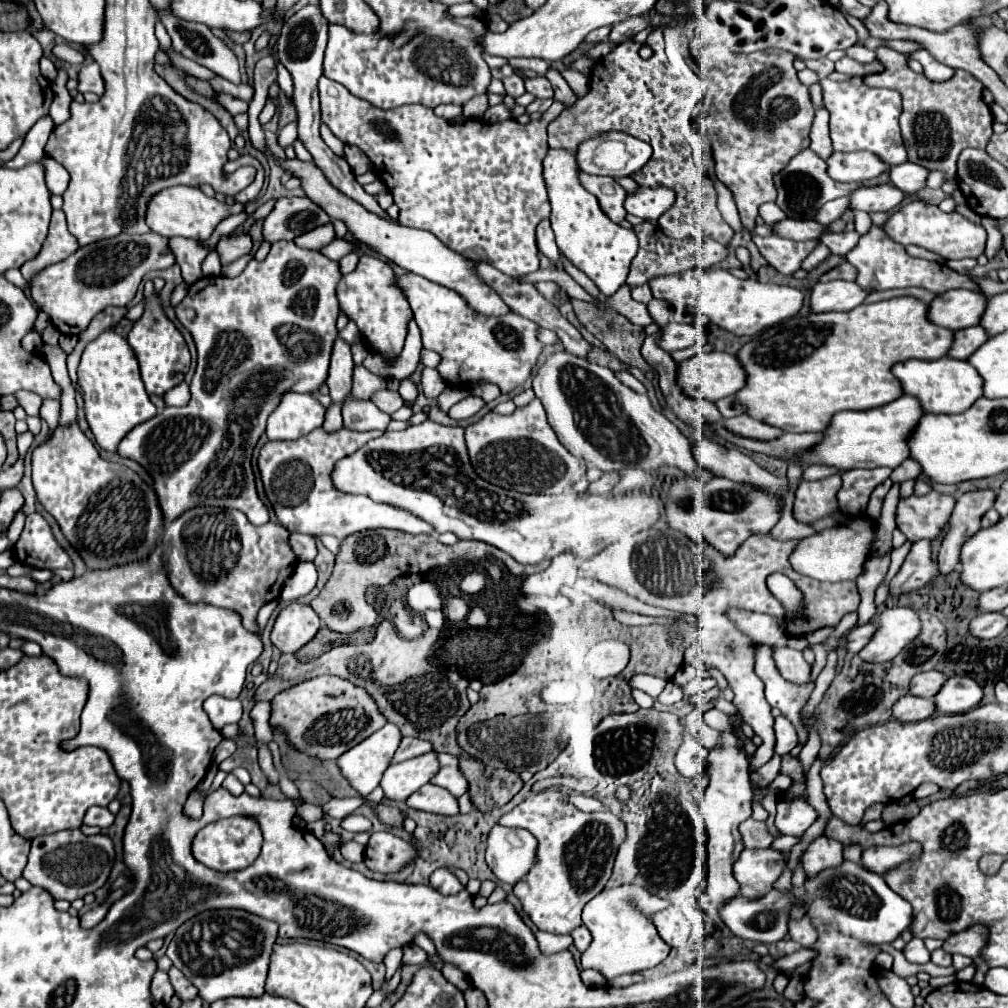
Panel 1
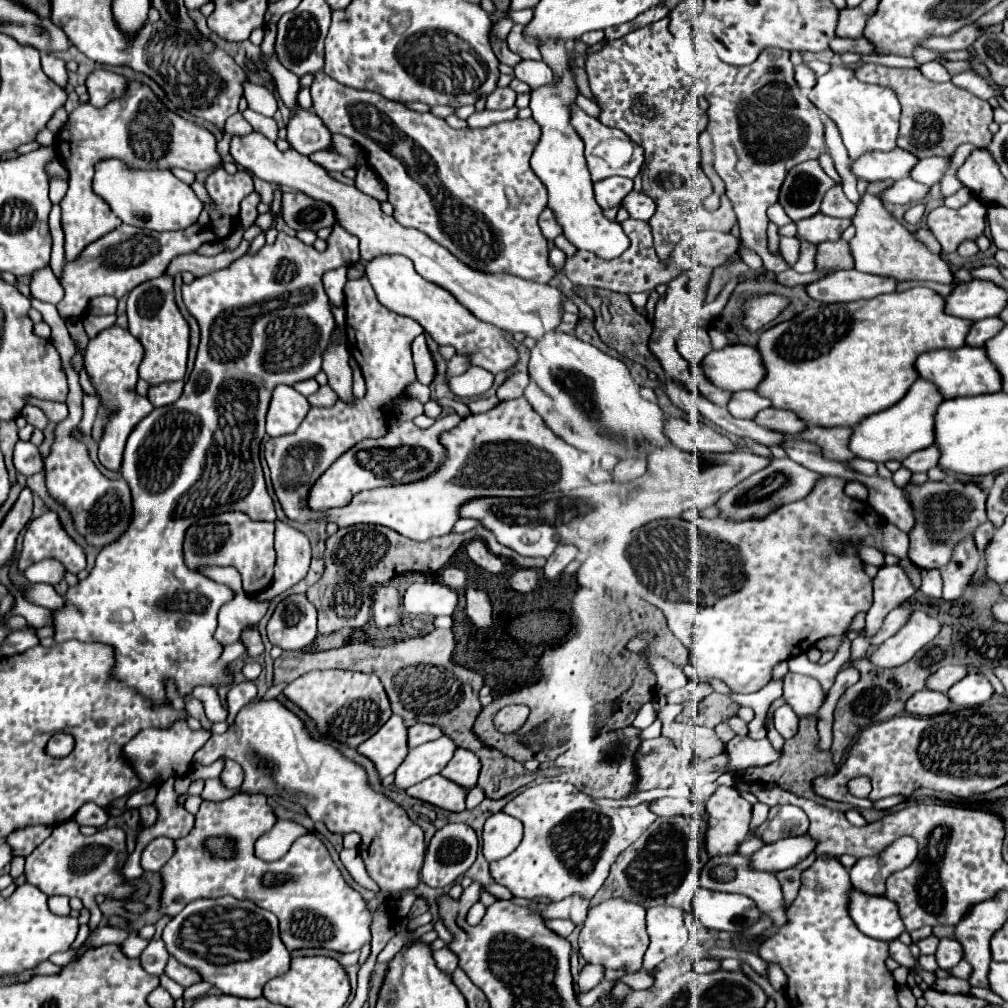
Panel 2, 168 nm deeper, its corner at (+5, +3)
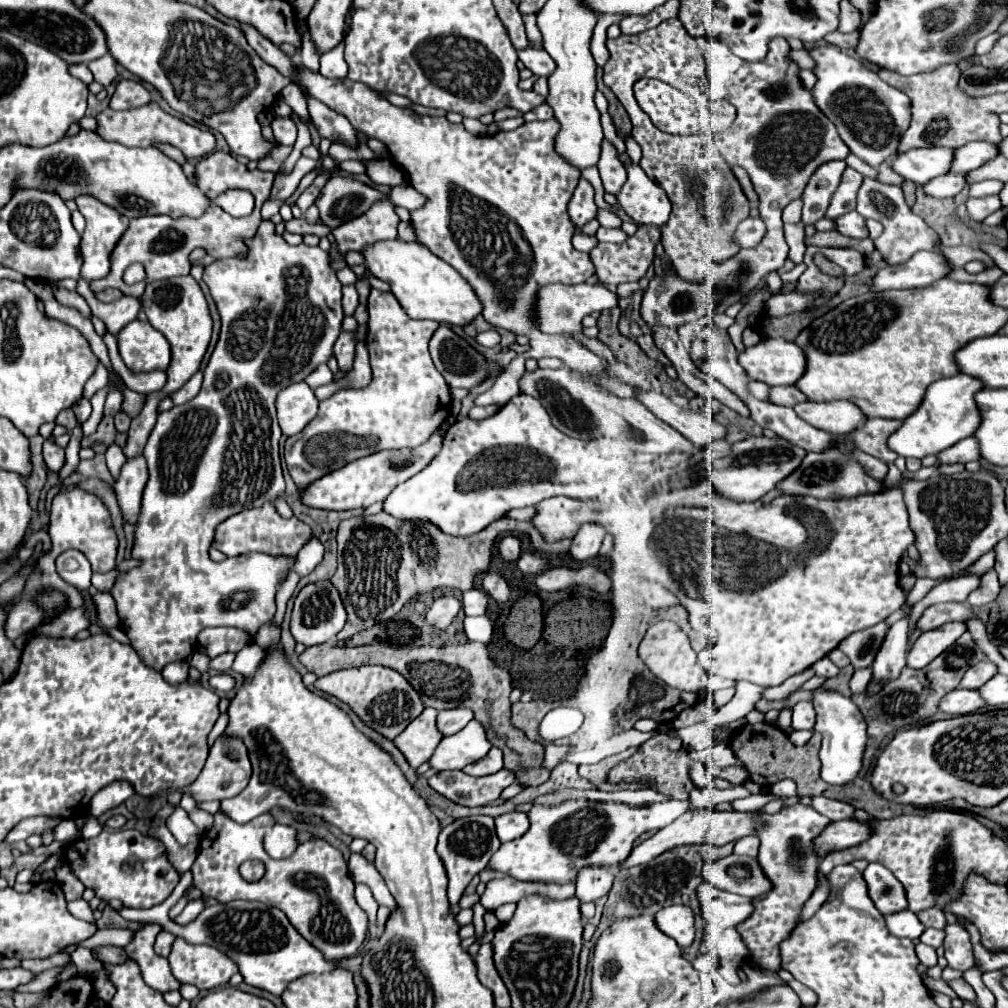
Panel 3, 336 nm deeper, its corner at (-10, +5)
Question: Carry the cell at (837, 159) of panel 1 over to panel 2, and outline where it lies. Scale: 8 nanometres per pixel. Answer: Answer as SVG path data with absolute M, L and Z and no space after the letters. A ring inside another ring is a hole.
M896 147L888 153L866 153L858 161L852 163L852 171L858 179L866 181L884 181L884 179L906 179L910 177L912 167L918 163L916 155Z

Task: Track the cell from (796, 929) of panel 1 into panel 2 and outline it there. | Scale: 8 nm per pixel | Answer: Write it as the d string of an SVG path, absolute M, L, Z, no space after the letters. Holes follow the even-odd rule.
M718 855L716 859L708 859L708 863L702 867L700 871L700 885L704 889L712 889L712 891L726 891L726 893L740 893L740 895L746 895L750 897L756 907L762 911L762 913L768 913L772 919L774 919L774 925L782 927L786 925L786 911L784 911L784 899L782 899L782 889L780 889L780 883L774 875L770 873L764 873L764 871L756 871L752 865L750 865L750 859L742 857L742 855ZM720 863L728 863L732 867L736 867L736 879L734 881L728 881L728 883L716 883L712 877L710 877L710 869L714 865L720 865Z

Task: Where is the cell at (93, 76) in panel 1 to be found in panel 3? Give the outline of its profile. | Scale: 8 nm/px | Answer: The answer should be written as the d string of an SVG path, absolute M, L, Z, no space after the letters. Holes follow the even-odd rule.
M121 79L115 85L115 93L111 95L109 107L115 111L135 109L141 105L147 105L149 101L151 101L151 97L149 97L149 91L143 87L143 83L131 81L131 79Z

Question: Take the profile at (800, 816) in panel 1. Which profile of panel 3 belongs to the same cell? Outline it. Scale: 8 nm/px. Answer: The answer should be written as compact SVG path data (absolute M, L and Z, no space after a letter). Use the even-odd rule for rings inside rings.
M801 803L789 805L775 815L757 811L753 813L753 817L755 821L761 821L761 827L755 833L761 841L757 859L759 865L763 865L763 873L771 877L775 889L771 889L767 897L755 897L753 915L747 921L743 921L743 925L737 925L737 931L741 933L745 945L749 947L751 959L765 969L777 971L781 967L779 943L793 931L803 903L811 897L813 889L817 887L819 859L811 851L811 841L829 825L829 819L817 813L811 805Z

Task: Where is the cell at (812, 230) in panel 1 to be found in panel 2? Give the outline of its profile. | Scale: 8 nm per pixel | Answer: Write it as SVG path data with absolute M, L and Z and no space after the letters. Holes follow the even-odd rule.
M816 213L814 217L798 221L798 235L810 243L838 241L848 225L850 225L850 219L836 219L824 213Z

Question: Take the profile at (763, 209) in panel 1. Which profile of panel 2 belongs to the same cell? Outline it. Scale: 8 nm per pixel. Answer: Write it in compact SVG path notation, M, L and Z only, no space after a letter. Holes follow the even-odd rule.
M774 203L770 209L768 209L768 217L770 217L770 221L774 223L774 225L778 225L778 227L784 227L784 225L788 225L792 219L786 215L786 211L784 211L784 207L780 207L780 203Z

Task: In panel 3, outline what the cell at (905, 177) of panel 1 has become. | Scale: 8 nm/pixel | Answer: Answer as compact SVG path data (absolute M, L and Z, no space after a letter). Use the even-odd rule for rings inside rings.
M967 143L959 149L955 149L953 161L951 161L951 173L969 173L971 169L977 169L983 165L983 161L989 161L991 157L997 155L997 145L995 143Z

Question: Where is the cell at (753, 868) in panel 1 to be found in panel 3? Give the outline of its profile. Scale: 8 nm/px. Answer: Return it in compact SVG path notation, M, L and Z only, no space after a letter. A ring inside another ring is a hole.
M835 821L829 823L823 833L813 839L813 851L817 857L825 857L829 851L839 851L843 847L859 845L869 837L867 823L861 821Z

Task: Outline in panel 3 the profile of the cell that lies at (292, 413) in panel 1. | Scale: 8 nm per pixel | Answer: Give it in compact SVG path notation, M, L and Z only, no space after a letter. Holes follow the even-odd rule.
M293 383L277 395L277 417L283 435L301 433L317 415L319 401L307 383Z

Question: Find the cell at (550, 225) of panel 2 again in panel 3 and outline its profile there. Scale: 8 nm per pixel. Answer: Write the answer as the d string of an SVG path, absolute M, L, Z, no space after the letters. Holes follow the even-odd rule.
M581 177L577 189L575 189L575 193L573 193L573 197L571 197L569 205L567 205L569 219L577 229L583 227L585 223L589 223L597 213L597 205L593 201L593 195L595 195L595 191L593 191L591 183Z

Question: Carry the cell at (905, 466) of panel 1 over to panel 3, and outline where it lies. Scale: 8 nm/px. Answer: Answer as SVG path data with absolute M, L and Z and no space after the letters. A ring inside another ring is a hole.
M967 437L959 443L955 443L953 447L941 451L937 455L937 461L941 465L953 465L953 463L967 463L967 461L977 461L979 459L979 451L975 445L975 437Z

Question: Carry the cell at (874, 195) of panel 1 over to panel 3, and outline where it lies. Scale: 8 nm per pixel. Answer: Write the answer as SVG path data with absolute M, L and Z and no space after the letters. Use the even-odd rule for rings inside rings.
M945 173L923 185L923 191L935 199L945 199L945 197L955 197L963 187L965 187L965 175Z

